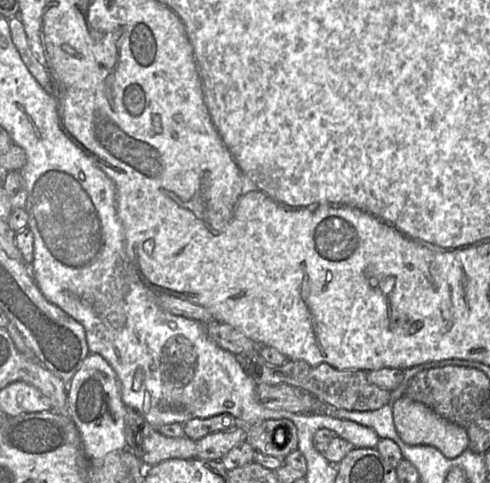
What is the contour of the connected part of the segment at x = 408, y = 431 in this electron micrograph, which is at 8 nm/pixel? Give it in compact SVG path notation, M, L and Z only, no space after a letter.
M402 396L392 404L393 421L401 439L409 445L429 445L454 459L469 449L469 436L465 428L438 415L428 406Z

